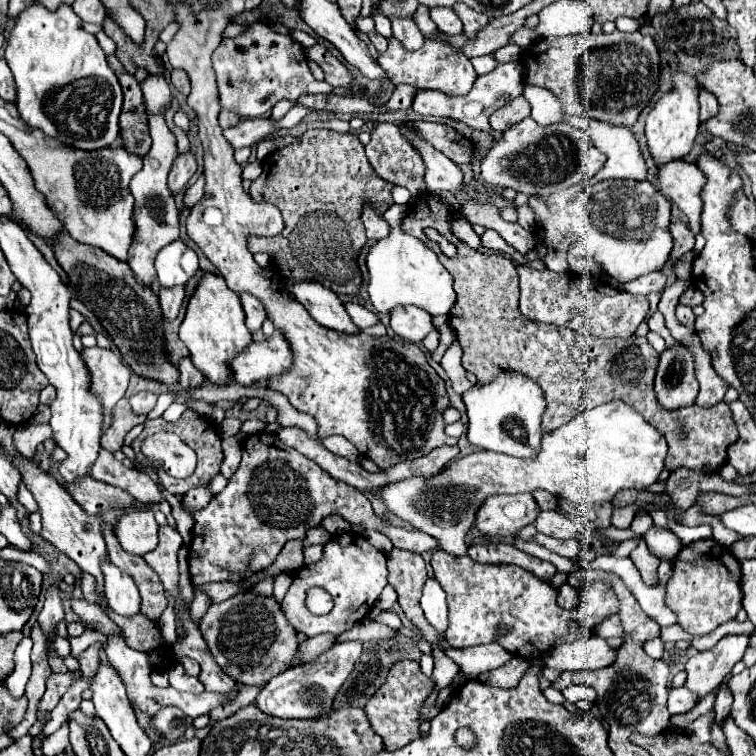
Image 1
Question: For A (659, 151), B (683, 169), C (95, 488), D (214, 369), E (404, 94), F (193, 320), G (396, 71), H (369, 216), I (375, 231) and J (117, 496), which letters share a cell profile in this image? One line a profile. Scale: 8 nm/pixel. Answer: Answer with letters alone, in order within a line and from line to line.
A
B
C J
D F
E
G
H I

